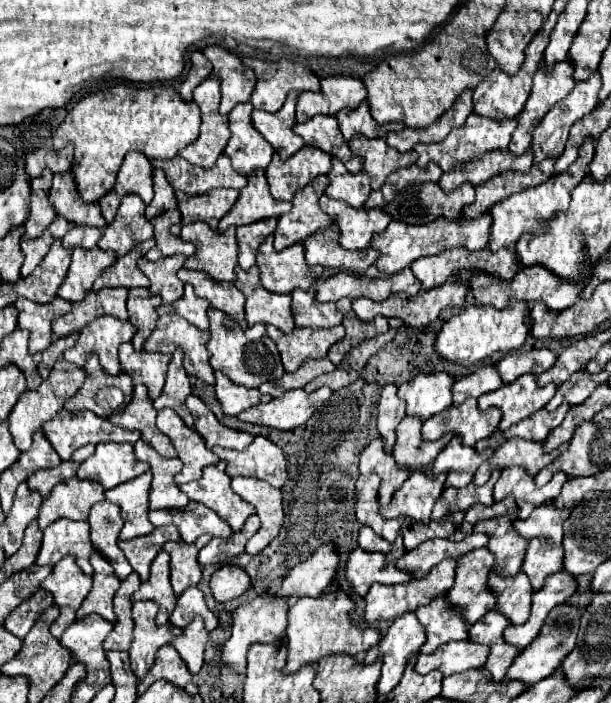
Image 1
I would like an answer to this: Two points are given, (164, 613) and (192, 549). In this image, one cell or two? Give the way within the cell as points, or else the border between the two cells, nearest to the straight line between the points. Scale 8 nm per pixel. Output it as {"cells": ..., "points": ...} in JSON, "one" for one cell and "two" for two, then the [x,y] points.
{"cells":"two","points":[[163,549],[166,552],[168,552],[169,557],[171,558],[169,563],[170,580],[172,588],[174,589],[176,596],[178,597]]}

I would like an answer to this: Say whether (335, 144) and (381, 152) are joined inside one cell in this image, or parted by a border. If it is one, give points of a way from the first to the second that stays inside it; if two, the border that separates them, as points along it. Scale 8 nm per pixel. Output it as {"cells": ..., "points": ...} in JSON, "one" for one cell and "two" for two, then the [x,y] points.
{"cells":"two","points":[[348,141],[348,146],[350,147],[350,150],[352,150],[354,154],[357,154],[358,156],[361,156],[363,158],[363,169]]}

